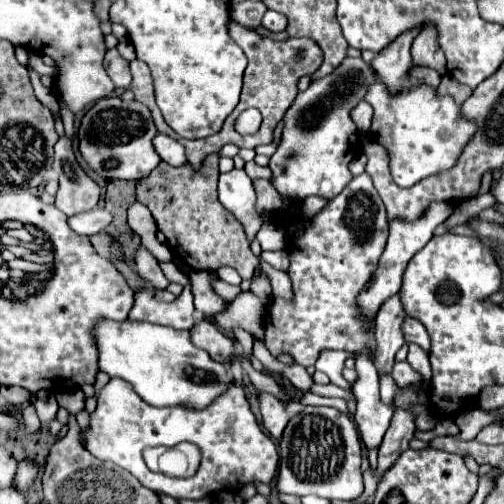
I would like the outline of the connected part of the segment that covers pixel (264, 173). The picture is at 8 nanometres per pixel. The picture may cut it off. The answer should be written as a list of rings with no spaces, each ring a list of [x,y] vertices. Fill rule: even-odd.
[[[248,161],[248,163],[244,165],[244,171],[248,173],[250,179],[258,179],[258,177],[270,179],[270,169],[268,169],[268,167],[260,167],[260,165],[256,165],[254,161]]]

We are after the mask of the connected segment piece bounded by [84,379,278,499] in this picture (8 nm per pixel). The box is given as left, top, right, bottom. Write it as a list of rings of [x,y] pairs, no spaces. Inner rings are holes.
[[[110,379],[98,393],[98,407],[96,413],[90,417],[90,427],[86,437],[86,449],[94,455],[100,457],[104,461],[112,461],[116,465],[120,465],[122,469],[130,471],[132,475],[136,475],[136,479],[156,491],[156,493],[166,493],[174,499],[200,499],[204,495],[216,493],[216,491],[238,491],[240,487],[244,487],[246,483],[252,481],[264,481],[270,483],[272,477],[276,475],[278,469],[278,449],[274,445],[274,441],[262,433],[262,429],[256,423],[256,417],[250,411],[250,405],[244,397],[244,391],[240,385],[230,383],[228,391],[224,391],[220,397],[216,397],[206,409],[184,409],[182,405],[174,405],[174,407],[152,407],[146,401],[142,401],[132,387],[122,381],[122,379]],[[180,441],[190,441],[194,443],[200,453],[202,453],[202,461],[200,467],[196,471],[196,475],[192,477],[168,477],[164,473],[156,473],[150,471],[142,459],[142,451],[148,445],[166,445],[166,447],[174,447]]]

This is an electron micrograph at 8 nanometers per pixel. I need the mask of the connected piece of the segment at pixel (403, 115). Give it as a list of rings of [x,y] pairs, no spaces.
[[[376,81],[366,93],[366,101],[374,109],[368,135],[388,151],[390,173],[400,187],[410,187],[424,177],[452,169],[478,129],[476,121],[462,115],[454,97],[438,95],[436,89],[426,83],[392,93],[384,83],[380,85],[380,81]]]

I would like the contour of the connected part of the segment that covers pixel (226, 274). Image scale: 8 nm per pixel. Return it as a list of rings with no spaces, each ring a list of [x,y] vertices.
[[[218,267],[216,271],[216,277],[218,279],[222,279],[222,281],[226,281],[226,283],[230,283],[230,285],[240,285],[240,281],[242,281],[242,277],[238,275],[238,271],[236,269],[232,269],[232,267]]]

